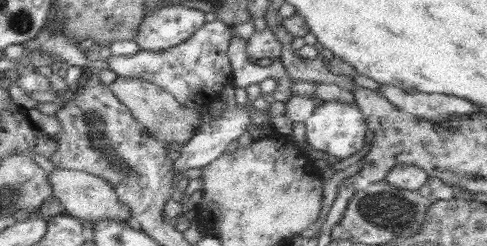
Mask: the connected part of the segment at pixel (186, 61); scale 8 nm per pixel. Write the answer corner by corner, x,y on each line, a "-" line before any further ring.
216,18
188,38
188,41
170,50
139,50
131,56
112,55
106,62
117,77
140,78
152,82
168,90
182,106
192,110
203,110
214,101
222,101
224,88
229,85
234,87
235,70
229,55
232,40
232,26

